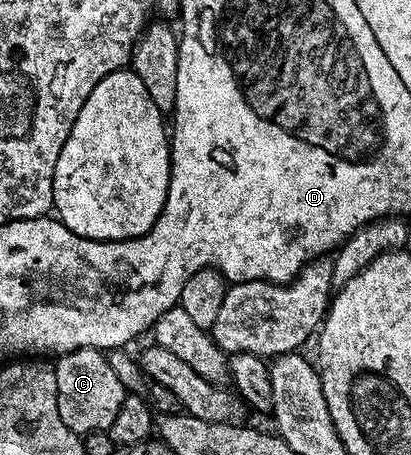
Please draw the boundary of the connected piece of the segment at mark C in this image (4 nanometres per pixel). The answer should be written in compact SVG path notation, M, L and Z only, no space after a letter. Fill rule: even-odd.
M74 350L61 355L53 363L58 393L60 420L73 434L85 436L95 430L109 431L110 425L122 411L122 401L126 399L127 389L112 372L105 353L100 350Z

